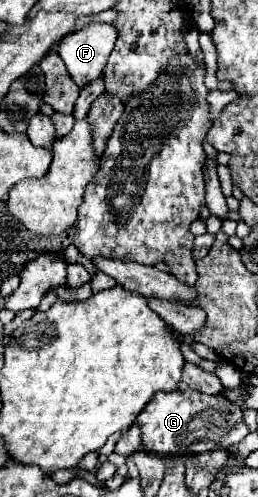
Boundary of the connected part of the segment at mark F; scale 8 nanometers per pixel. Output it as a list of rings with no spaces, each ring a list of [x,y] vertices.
[[[92,23],[60,41],[58,55],[80,89],[102,75],[114,41],[116,29],[108,23]]]

